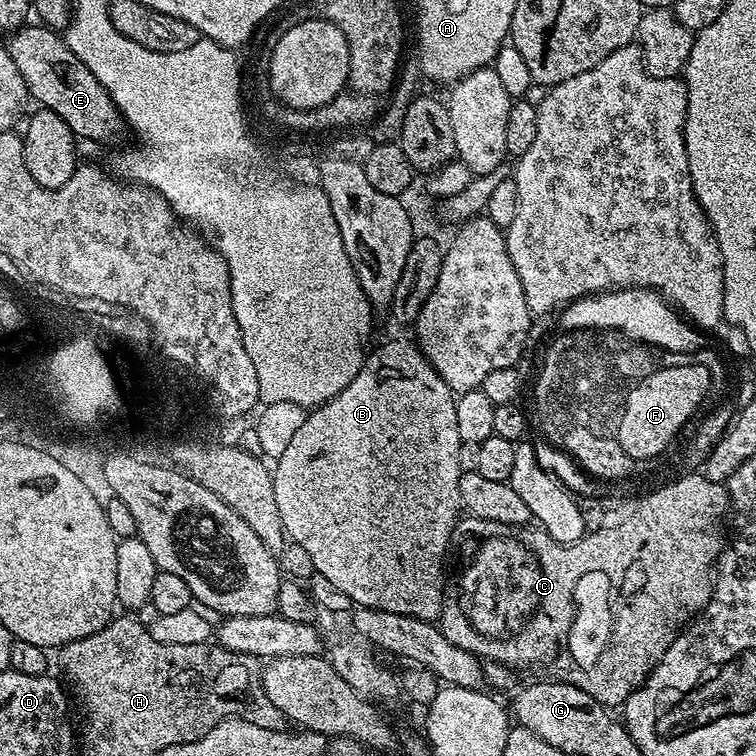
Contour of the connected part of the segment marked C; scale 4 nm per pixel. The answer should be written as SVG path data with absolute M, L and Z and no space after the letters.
M702 474L696 476L680 476L673 484L664 484L656 488L632 513L625 515L613 528L603 528L597 532L588 532L578 542L563 544L550 538L542 530L531 530L528 534L517 536L497 536L492 534L486 546L478 550L478 558L470 560L463 576L456 580L456 585L447 589L444 598L444 608L440 612L438 627L440 632L454 646L461 650L468 650L470 654L479 656L481 661L494 664L507 664L513 670L520 668L540 668L544 665L549 677L555 678L559 683L578 686L578 690L586 690L590 698L605 706L623 706L634 694L636 688L644 685L644 679L652 673L662 662L666 650L676 641L681 631L703 612L704 607L712 597L712 585L716 562L726 547L726 528L724 532L724 515L730 512L727 487L718 482L710 482Z

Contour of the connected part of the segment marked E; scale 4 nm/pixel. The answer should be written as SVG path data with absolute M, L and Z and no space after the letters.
M36 22L32 23L17 28L6 41L10 59L22 74L29 97L39 107L49 108L54 114L58 114L58 118L62 118L62 122L70 126L73 136L81 141L93 140L96 144L114 143L126 132L126 125L124 115L110 98L106 86L102 86L102 82L98 82L98 78L94 78L94 74L90 74L90 70L82 66L82 58L78 58L70 50L59 31Z

